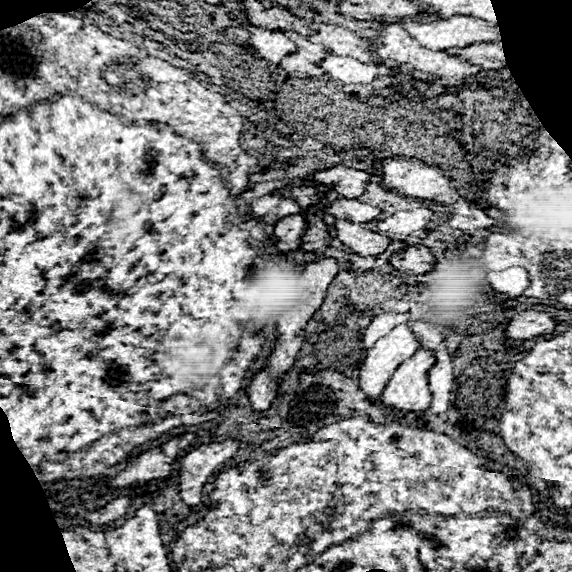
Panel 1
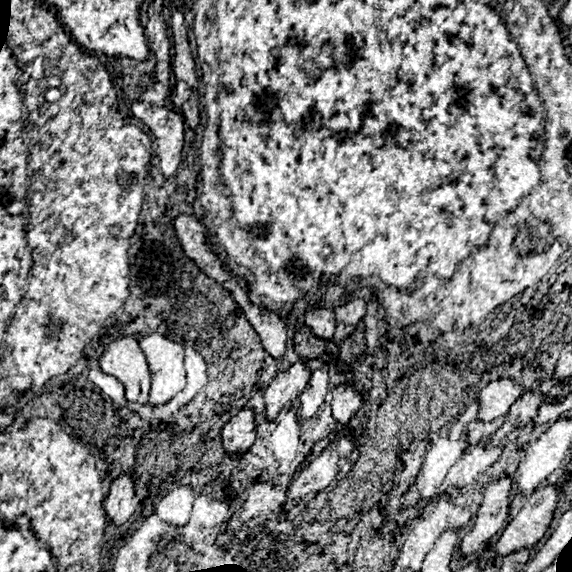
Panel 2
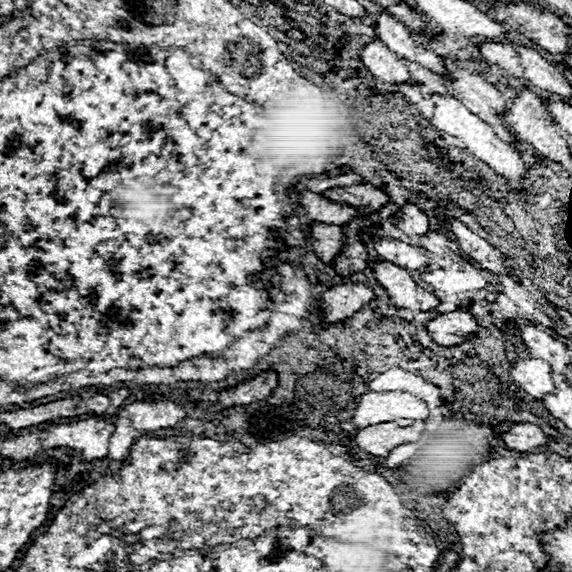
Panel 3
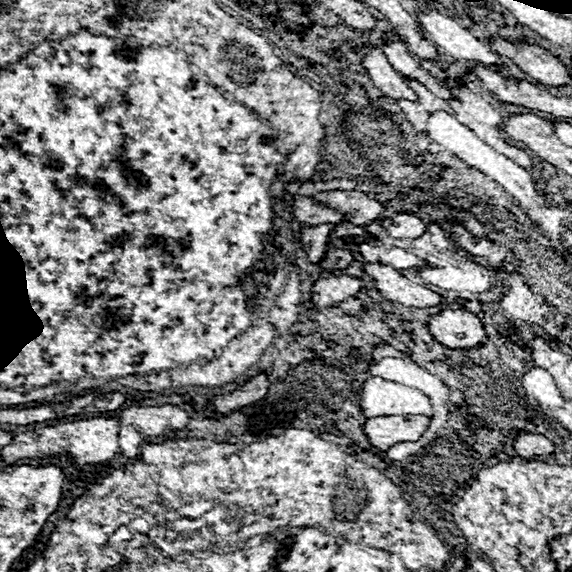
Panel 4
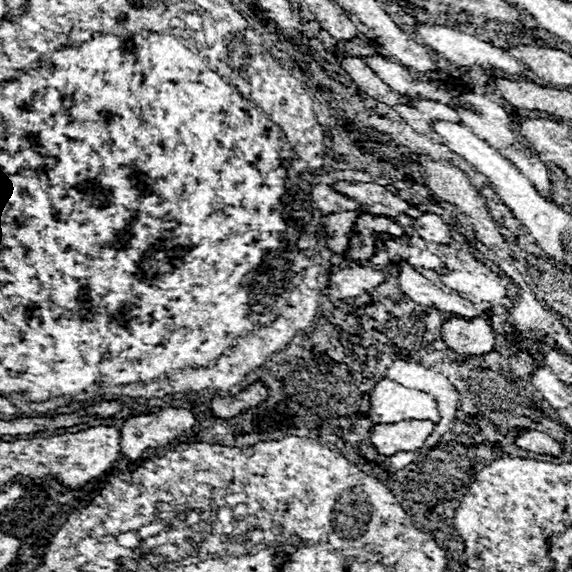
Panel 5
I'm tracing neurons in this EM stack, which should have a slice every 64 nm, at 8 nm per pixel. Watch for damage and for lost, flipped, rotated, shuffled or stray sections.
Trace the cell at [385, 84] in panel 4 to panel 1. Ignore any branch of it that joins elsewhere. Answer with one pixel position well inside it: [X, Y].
[272, 46]

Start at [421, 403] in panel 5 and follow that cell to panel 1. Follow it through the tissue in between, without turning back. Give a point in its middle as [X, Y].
[389, 353]

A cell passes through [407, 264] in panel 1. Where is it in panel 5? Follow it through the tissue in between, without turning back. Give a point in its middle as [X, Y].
[467, 336]

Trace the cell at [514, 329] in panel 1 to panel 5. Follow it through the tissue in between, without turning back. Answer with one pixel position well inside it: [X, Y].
[534, 441]

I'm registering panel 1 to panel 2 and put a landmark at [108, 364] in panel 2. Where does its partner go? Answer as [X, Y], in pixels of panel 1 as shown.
[420, 399]

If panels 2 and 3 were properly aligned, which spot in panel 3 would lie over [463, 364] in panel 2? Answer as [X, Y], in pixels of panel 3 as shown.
[348, 96]

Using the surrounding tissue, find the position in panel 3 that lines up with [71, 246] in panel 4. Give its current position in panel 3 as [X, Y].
[70, 250]

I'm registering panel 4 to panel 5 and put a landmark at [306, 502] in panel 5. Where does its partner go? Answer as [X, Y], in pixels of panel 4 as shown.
[302, 491]

